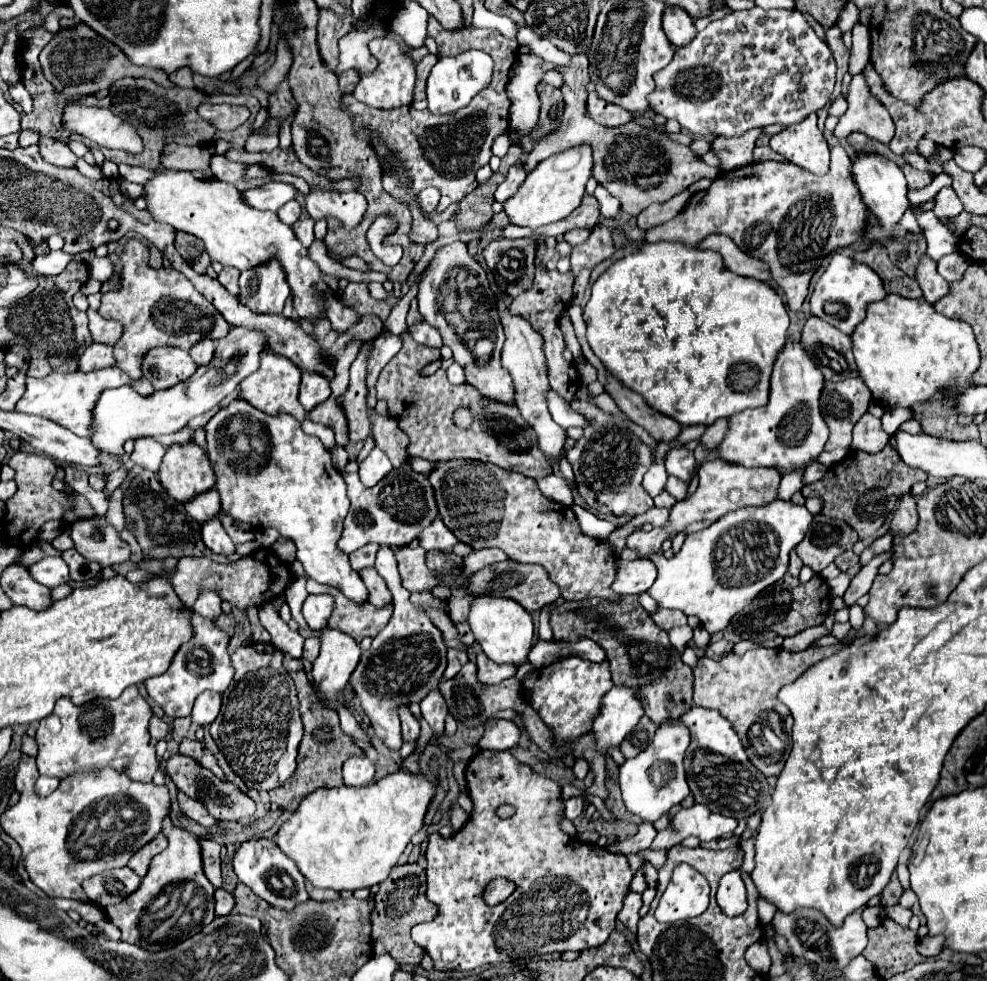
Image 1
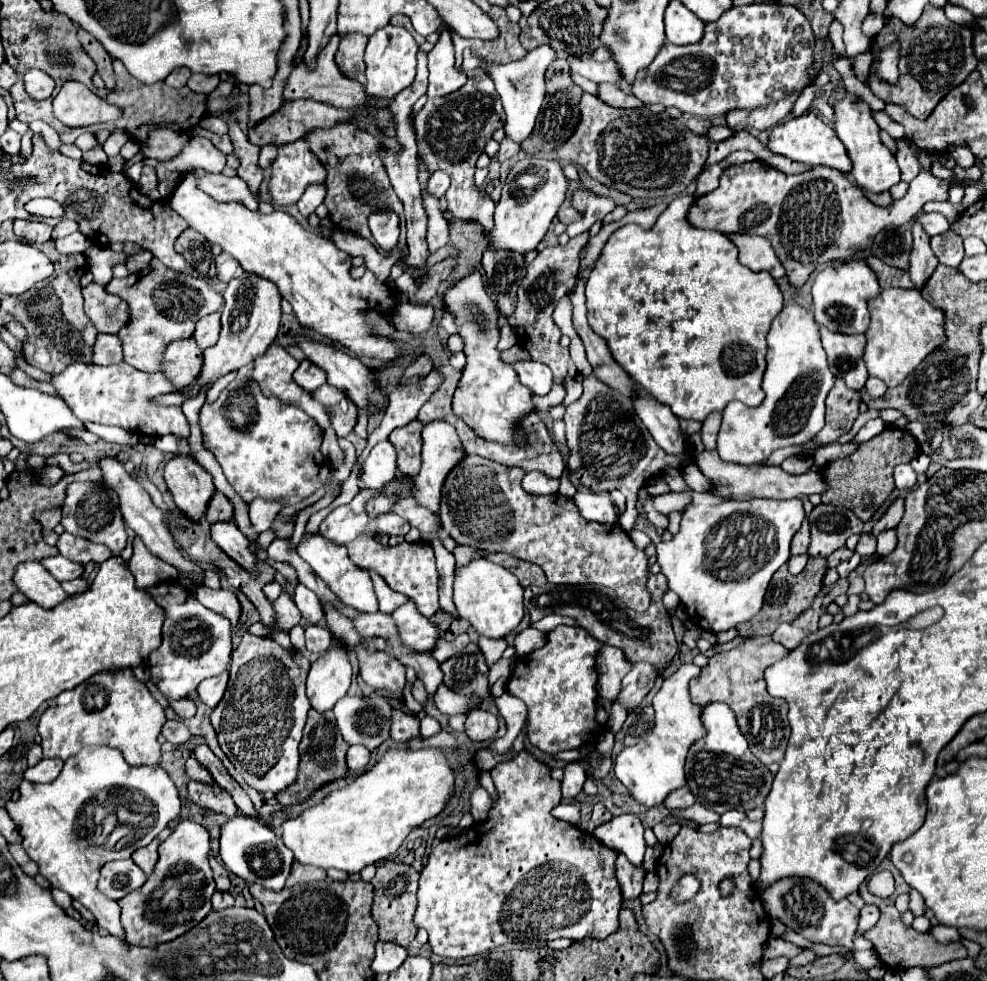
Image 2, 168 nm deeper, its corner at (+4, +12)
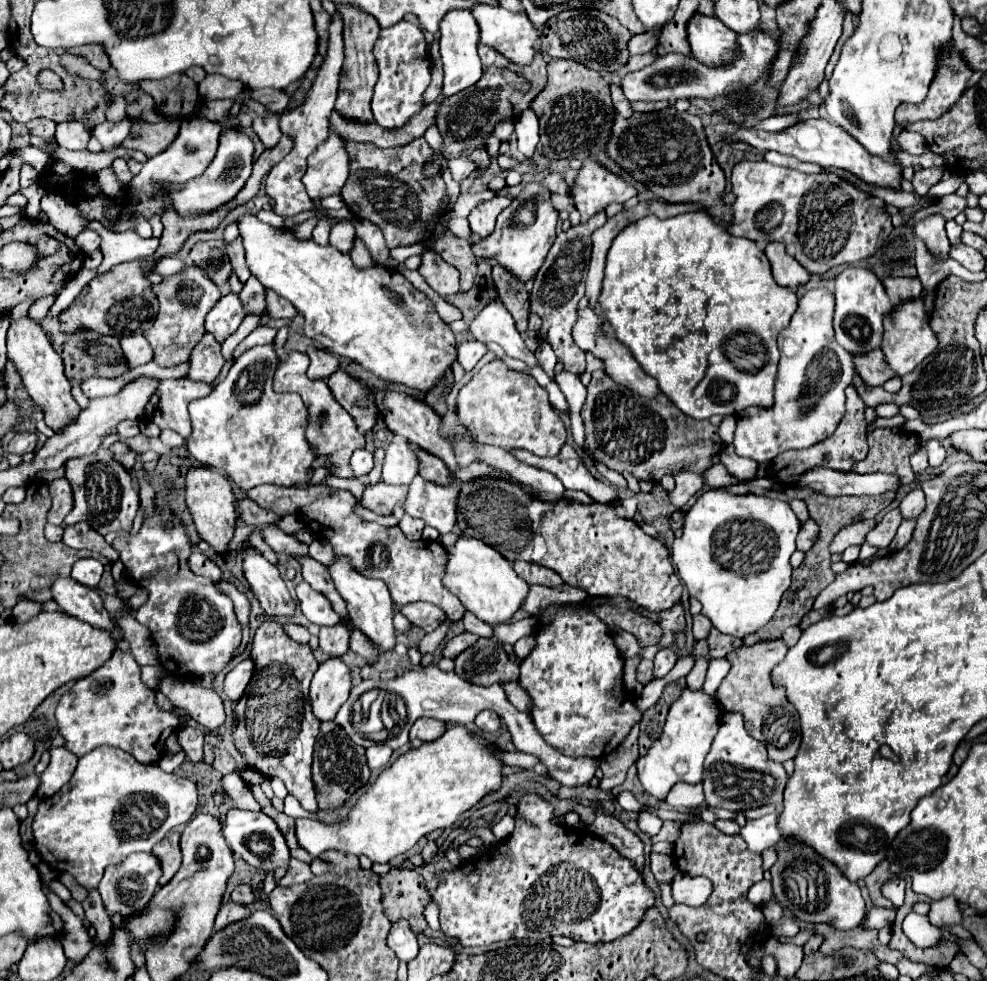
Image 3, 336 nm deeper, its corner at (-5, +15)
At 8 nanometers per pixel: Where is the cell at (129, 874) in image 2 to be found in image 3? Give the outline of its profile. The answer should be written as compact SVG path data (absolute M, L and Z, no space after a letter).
M144 852L130 854L124 862L108 866L104 872L104 878L98 886L104 906L108 908L108 914L112 916L112 914L120 912L122 916L130 916L134 910L140 910L152 898L152 892L156 892L160 876L162 876L162 872L160 872L160 864L156 862L156 856L144 854Z

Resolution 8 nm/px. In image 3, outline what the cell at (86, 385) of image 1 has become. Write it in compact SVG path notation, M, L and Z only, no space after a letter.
M176 378L176 380L160 380L156 392L150 396L146 408L144 408L144 420L150 420L156 416L156 412L162 414L162 420L154 420L160 430L170 428L178 432L184 440L192 434L192 424L188 416L188 404L196 398L208 396L212 392L212 386L204 382L192 382L188 378Z

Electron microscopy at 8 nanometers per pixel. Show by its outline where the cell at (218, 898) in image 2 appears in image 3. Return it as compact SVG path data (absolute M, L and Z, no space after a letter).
M232 900L224 902L224 904L220 906L218 916L216 916L216 926L214 926L214 930L224 928L224 924L232 924L232 922L236 922L236 920L242 920L242 918L248 914L246 910L248 910L248 908L246 908L244 904L236 904L236 902L232 902Z

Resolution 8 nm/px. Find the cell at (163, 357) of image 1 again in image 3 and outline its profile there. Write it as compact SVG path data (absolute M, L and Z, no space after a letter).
M212 334L202 336L202 340L194 346L188 364L190 364L188 368L190 380L212 384L218 378L224 366L224 358L220 354L220 344L214 340Z

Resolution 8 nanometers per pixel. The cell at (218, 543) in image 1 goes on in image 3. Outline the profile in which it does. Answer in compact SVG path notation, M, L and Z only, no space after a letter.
M254 546L242 548L242 562L250 590L260 600L264 612L270 616L292 616L296 604L290 598L278 568L270 564Z

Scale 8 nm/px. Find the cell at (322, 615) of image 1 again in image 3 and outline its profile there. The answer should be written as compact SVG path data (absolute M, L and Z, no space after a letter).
M300 582L296 586L298 606L306 614L306 618L318 626L334 626L340 622L340 616L332 610L330 602L316 590L310 588L308 582Z

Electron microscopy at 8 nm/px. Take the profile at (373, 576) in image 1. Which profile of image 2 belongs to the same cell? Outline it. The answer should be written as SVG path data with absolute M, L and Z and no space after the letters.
M371 571L371 579L373 579L373 585L375 585L377 599L379 599L379 611L383 611L383 613L393 613L395 607L401 607L401 603L409 601L409 597L391 591L391 589L387 587L387 583L385 583L383 579L379 579L373 571Z

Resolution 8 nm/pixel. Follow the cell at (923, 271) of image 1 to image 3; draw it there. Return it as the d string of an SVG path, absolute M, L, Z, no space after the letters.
M934 214L934 216L928 216L926 220L922 220L922 222L918 222L914 226L916 236L926 244L928 252L936 260L940 260L940 262L944 262L944 260L950 258L950 244L948 244L948 238L946 238L944 222L946 220L942 216Z

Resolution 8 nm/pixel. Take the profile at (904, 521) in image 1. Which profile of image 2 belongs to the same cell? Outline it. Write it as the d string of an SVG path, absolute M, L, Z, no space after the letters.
M897 465L895 467L895 485L897 489L911 489L917 483L917 473L911 465Z

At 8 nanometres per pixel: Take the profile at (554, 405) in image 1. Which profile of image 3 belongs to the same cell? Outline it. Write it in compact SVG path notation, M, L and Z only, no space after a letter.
M492 300L472 322L470 322L470 334L480 342L496 342L504 348L504 352L510 358L518 358L528 364L528 368L538 366L536 356L526 348L520 332L514 326L512 316L506 312L506 308Z

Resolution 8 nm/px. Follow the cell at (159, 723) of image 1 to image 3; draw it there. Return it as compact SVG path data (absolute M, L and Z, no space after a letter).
M180 726L178 730L178 742L182 750L186 752L188 760L200 762L202 760L202 746L204 746L204 732L200 728L192 726Z

